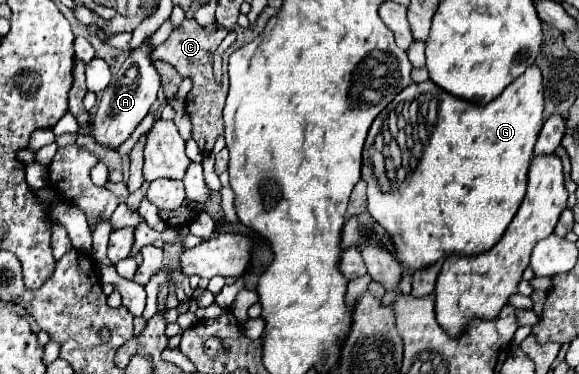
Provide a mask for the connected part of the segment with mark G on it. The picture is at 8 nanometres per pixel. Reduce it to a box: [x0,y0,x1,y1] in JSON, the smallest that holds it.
[361,65,543,303]

